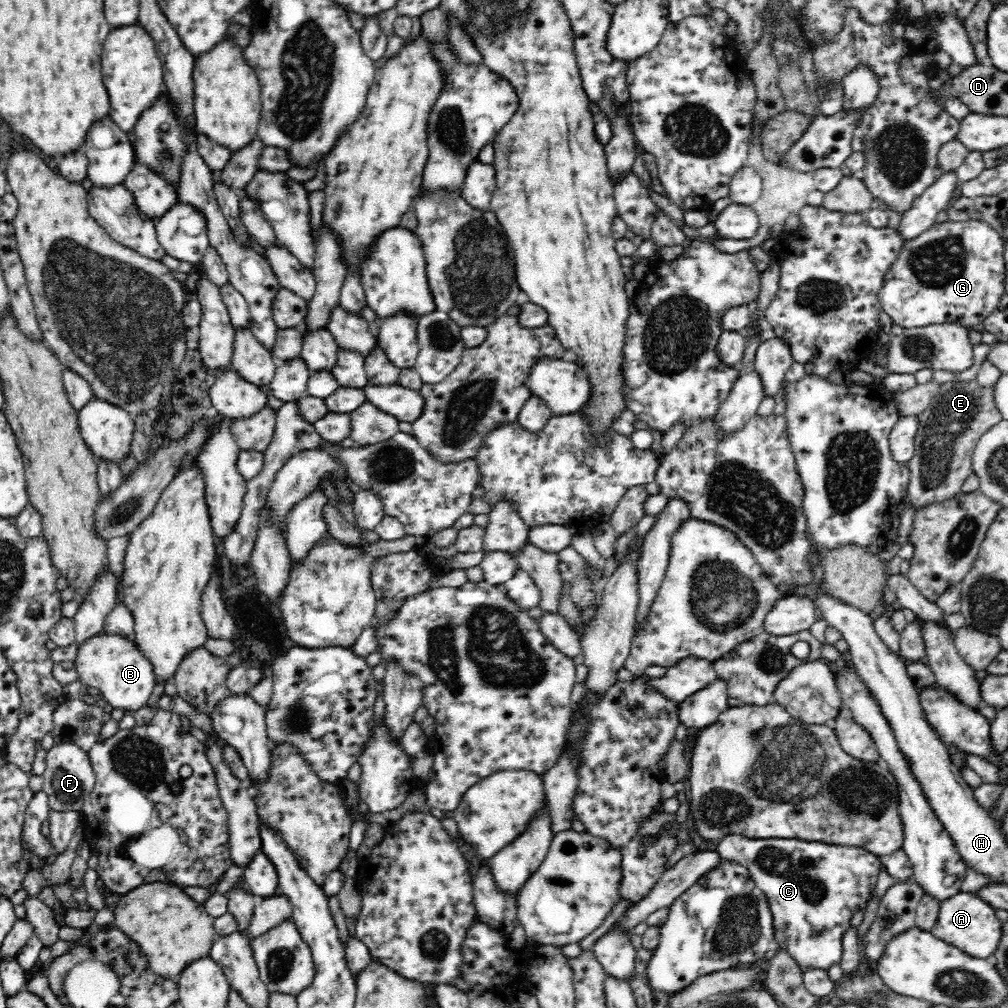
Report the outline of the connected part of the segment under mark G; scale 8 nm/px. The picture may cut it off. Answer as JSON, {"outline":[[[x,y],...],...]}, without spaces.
{"outline":[[[966,220],[961,222],[947,221],[943,224],[936,224],[934,227],[926,229],[920,236],[912,240],[904,240],[897,259],[892,262],[891,266],[886,271],[884,276],[884,283],[882,289],[878,292],[878,300],[882,310],[890,316],[893,324],[897,324],[904,329],[922,328],[931,324],[956,323],[960,326],[981,329],[984,319],[987,319],[998,307],[1000,301],[1003,299],[1006,286],[1006,267],[1005,258],[1003,257],[1005,251],[1005,243],[1002,240],[1003,235],[996,232],[995,228],[988,225],[984,220]]]}

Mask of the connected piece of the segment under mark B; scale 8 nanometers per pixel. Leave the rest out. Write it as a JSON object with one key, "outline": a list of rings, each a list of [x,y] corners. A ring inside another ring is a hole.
{"outline":[[[104,633],[90,638],[78,650],[74,664],[78,673],[77,681],[82,683],[83,691],[102,696],[112,710],[122,710],[124,714],[132,714],[146,706],[154,686],[157,685],[152,664],[140,653],[132,638],[109,636]]]}

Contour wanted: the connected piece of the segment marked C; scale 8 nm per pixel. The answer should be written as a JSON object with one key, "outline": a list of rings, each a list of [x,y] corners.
{"outline":[[[728,835],[719,842],[718,854],[748,869],[752,882],[767,898],[774,927],[774,949],[776,953],[786,951],[802,974],[808,969],[828,971],[842,958],[842,939],[850,928],[850,919],[857,910],[865,911],[868,902],[874,898],[878,875],[883,867],[879,856],[860,847],[807,840],[751,839],[744,836]]]}

